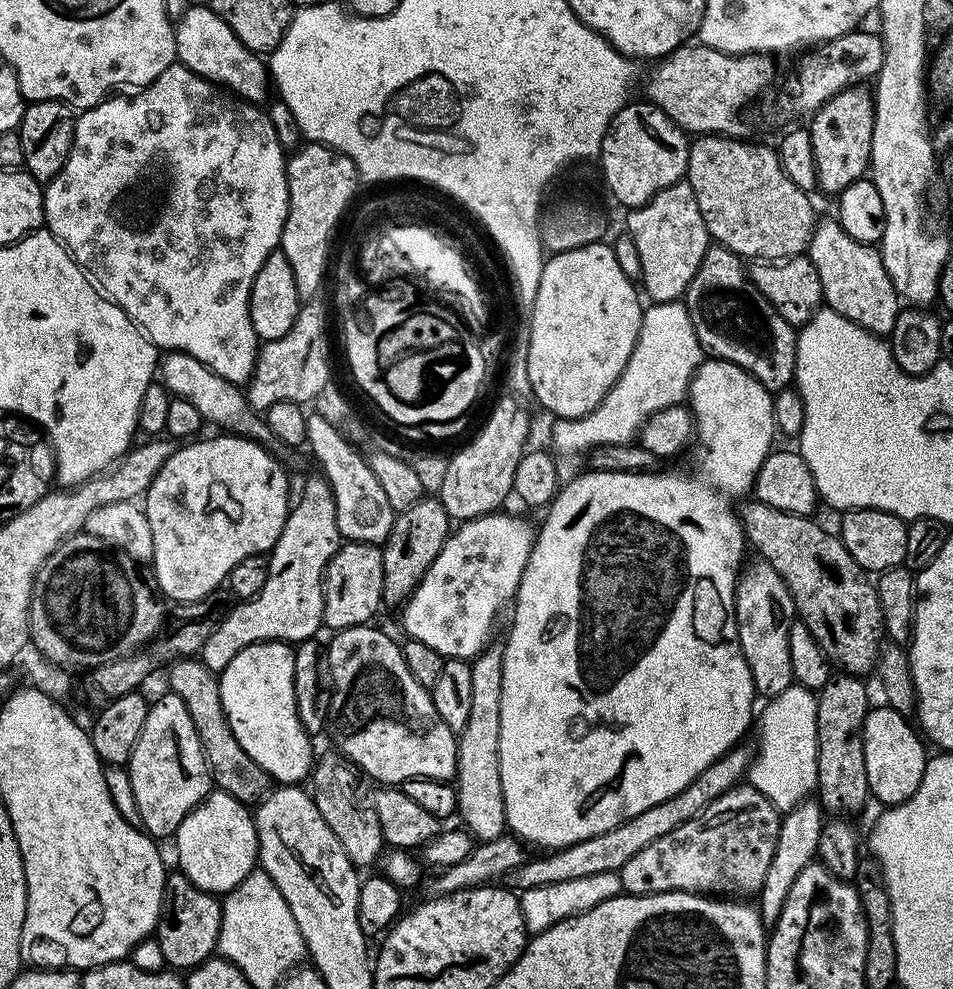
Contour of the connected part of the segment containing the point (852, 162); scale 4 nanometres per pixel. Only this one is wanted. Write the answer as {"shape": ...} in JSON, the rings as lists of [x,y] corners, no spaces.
{"shape":[[[853,86],[830,98],[811,117],[810,131],[814,142],[816,187],[822,193],[839,197],[854,182],[865,179],[872,162],[872,131],[874,130],[874,96],[864,86]]]}

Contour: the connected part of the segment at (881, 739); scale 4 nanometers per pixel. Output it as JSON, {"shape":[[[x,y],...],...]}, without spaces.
{"shape":[[[887,706],[869,707],[864,723],[864,753],[866,782],[873,801],[881,800],[881,805],[891,806],[906,802],[916,793],[930,759],[929,753],[924,753],[923,743],[921,733],[913,727],[909,717]]]}

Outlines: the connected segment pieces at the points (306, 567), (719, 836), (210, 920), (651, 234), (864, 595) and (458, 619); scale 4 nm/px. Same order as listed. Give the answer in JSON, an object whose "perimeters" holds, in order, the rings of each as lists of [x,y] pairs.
{"perimeters":[[[[327,480],[306,481],[300,501],[291,505],[286,526],[282,526],[282,534],[267,557],[269,572],[265,585],[256,596],[241,599],[229,607],[198,653],[204,665],[219,674],[251,644],[278,640],[295,646],[301,640],[313,639],[324,623],[324,571],[341,543],[338,518],[334,514],[334,494]]],[[[737,786],[726,794],[714,798],[702,814],[682,822],[678,830],[662,834],[662,838],[650,842],[650,846],[638,850],[626,866],[618,873],[621,889],[630,896],[652,896],[656,892],[698,892],[701,894],[723,894],[728,898],[752,898],[762,890],[770,861],[774,859],[774,846],[778,846],[778,830],[782,813],[757,788]]],[[[179,870],[169,871],[164,877],[164,901],[160,907],[160,921],[156,924],[155,940],[162,948],[165,965],[172,970],[191,970],[213,959],[220,947],[222,910],[219,895],[202,890]]],[[[686,182],[671,184],[653,200],[648,200],[640,208],[631,209],[627,215],[626,232],[637,247],[641,260],[638,280],[643,295],[653,304],[681,299],[688,291],[694,274],[698,274],[698,266],[710,247],[706,222],[702,222],[702,210],[698,210],[694,190]]],[[[755,498],[745,499],[739,505],[738,515],[751,551],[753,548],[759,559],[778,570],[782,582],[786,582],[790,590],[798,619],[810,630],[810,634],[814,634],[829,662],[839,671],[867,677],[867,672],[871,673],[877,667],[882,641],[885,639],[881,623],[882,606],[878,606],[875,583],[858,566],[858,562],[850,558],[850,550],[846,550],[839,535],[832,533],[831,536],[822,525],[815,524],[815,519],[774,510],[774,506],[766,506],[766,502]]],[[[508,510],[463,521],[457,528],[399,615],[407,639],[426,642],[449,660],[471,662],[489,647],[500,608],[515,601],[537,529],[530,521],[511,516]]]]}

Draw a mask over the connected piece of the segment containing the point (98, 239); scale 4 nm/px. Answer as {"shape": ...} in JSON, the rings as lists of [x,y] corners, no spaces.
{"shape":[[[171,64],[162,70],[162,74],[158,74],[158,78],[154,78],[152,84],[145,84],[128,95],[132,96],[105,98],[77,115],[74,142],[66,158],[66,166],[62,166],[59,174],[44,188],[44,224],[47,231],[67,248],[72,259],[95,281],[100,291],[140,327],[140,331],[157,349],[185,352],[198,358],[198,362],[231,384],[247,385],[252,371],[256,369],[258,351],[258,337],[250,322],[250,290],[258,270],[262,270],[262,262],[266,262],[270,253],[280,246],[280,235],[288,213],[288,175],[284,169],[286,150],[278,142],[278,134],[274,134],[267,111],[203,80],[185,64]]]}

